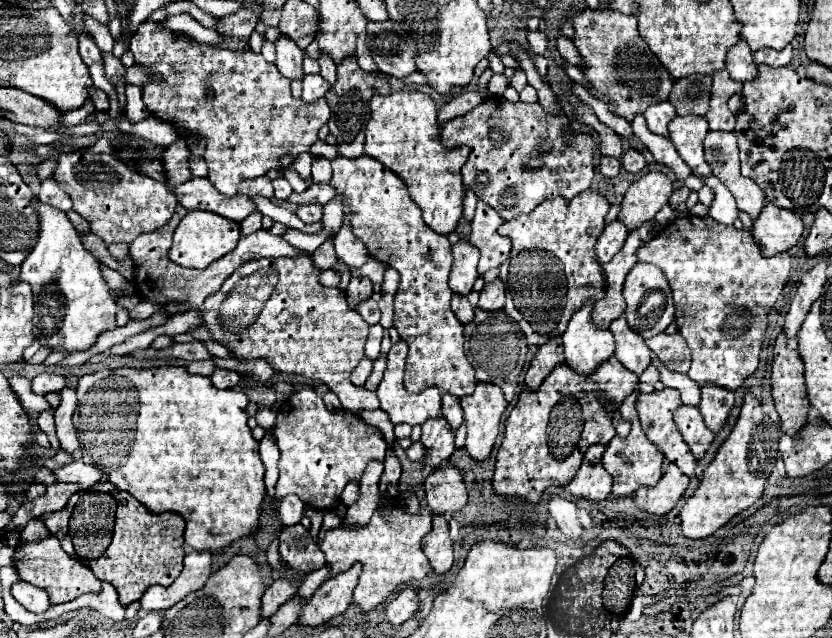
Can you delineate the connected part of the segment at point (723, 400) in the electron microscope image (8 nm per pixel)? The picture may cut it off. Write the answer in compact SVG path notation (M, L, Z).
M702 388L700 412L706 426L718 434L726 424L730 410L734 406L734 392L724 392L724 388Z

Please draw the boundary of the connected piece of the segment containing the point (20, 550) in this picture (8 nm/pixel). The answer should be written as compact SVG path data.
M48 536L38 542L18 542L16 552L14 552L14 568L24 582L46 590L50 604L64 604L64 602L76 600L78 596L86 592L98 594L102 590L102 582L92 574L92 570L80 564L78 560L70 558L62 550L56 536Z

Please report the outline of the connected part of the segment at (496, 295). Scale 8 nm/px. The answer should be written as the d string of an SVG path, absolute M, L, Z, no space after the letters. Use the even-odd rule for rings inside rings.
M496 278L494 282L490 282L482 288L478 308L486 310L486 312L502 310L504 308L504 298L506 298L506 286Z

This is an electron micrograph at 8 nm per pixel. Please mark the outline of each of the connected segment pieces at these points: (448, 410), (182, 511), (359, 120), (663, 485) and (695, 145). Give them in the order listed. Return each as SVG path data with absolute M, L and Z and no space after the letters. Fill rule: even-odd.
M442 396L442 418L448 422L452 432L456 432L464 422L456 396Z
M162 366L162 368L154 368L154 370L132 370L132 368L120 368L120 370L98 370L96 374L86 374L78 380L78 408L74 412L74 426L78 432L78 440L80 440L80 450L82 450L82 460L86 464L92 464L96 468L100 468L100 472L104 474L104 478L114 484L118 490L130 492L140 504L144 504L150 512L154 514L162 514L162 512L176 512L184 518L186 522L186 532L184 532L184 540L190 548L194 548L196 552L212 552L212 554L220 554L224 552L224 548L228 548L232 542L250 536L254 532L258 532L260 526L260 518L262 518L262 504L266 498L266 488L264 488L264 464L260 460L258 454L258 442L252 438L250 428L246 424L248 416L246 416L246 404L248 398L244 392L240 390L218 390L212 386L208 376L194 376L188 374L184 368L174 368L174 366Z
M348 58L344 64L338 66L338 82L334 88L328 90L326 102L332 108L332 118L328 120L330 134L336 138L336 148L338 156L348 156L348 158L360 158L364 154L364 124L368 122L368 104L374 92L388 94L388 78L382 72L364 72L356 64L356 60Z
M668 464L664 476L660 478L660 482L654 488L640 488L634 494L636 506L640 510L648 512L650 516L664 518L670 514L670 510L676 506L676 502L684 496L688 482L690 482L690 478L684 476L676 468L676 464Z
M676 116L670 126L670 140L676 146L680 158L690 166L692 174L698 178L712 176L704 160L704 136L708 134L708 122L698 116Z

